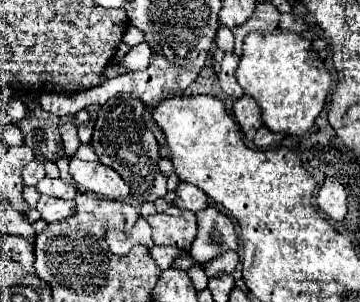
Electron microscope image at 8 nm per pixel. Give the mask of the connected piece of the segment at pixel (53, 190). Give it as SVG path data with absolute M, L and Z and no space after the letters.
M50 177L40 179L36 189L40 191L40 195L60 197L60 199L74 199L74 195L78 193L78 189L74 185L68 185L62 179L50 179Z

